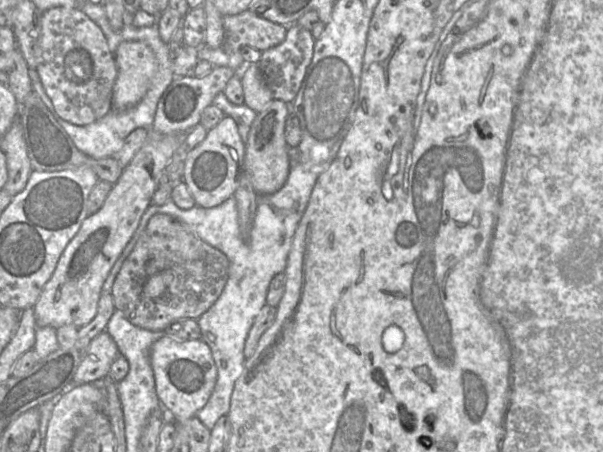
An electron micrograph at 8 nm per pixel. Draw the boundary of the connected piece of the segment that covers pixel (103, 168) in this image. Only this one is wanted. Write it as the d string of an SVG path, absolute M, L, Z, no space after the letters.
M32 92L28 99L18 104L18 117L23 128L27 152L33 170L55 172L79 167L91 168L96 176L115 184L123 171L123 166L115 157L96 159L80 151L58 121L58 116L46 106L40 96Z

